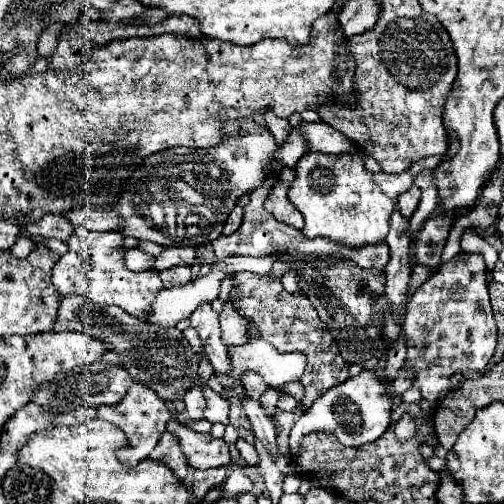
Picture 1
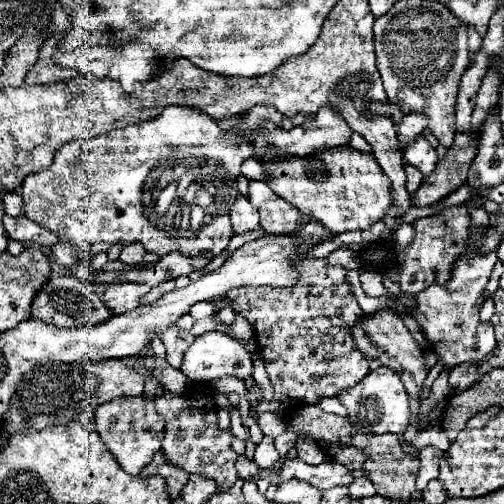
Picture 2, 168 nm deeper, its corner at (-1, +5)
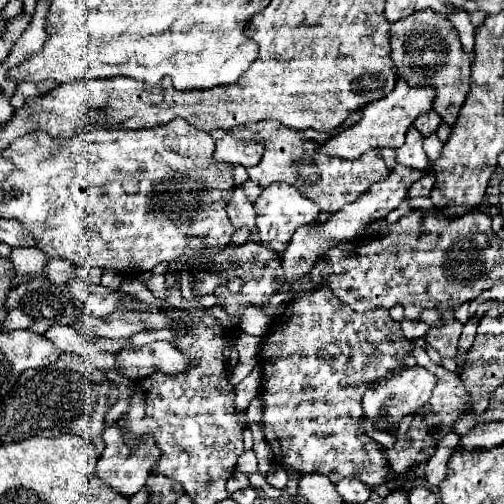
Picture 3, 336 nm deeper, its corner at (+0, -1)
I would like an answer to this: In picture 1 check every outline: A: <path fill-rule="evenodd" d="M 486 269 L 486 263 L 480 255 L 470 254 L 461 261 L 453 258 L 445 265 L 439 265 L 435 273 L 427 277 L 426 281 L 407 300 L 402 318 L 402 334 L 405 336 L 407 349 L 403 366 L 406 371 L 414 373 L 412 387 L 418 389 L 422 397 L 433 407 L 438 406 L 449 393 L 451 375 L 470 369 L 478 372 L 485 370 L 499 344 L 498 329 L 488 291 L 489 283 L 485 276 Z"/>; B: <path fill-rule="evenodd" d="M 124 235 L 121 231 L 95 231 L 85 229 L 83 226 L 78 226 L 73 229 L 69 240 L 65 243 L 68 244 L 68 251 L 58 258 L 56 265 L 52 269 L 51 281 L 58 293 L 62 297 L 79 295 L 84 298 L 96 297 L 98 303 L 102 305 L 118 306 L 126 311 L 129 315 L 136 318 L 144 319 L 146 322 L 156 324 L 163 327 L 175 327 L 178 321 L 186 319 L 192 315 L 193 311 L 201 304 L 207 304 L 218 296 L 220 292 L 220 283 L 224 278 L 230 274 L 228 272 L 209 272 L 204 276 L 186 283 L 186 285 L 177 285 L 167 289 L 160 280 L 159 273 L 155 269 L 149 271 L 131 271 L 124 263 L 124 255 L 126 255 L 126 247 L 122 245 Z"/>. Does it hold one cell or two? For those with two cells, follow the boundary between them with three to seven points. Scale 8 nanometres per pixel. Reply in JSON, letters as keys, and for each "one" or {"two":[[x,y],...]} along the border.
{"A":"one","B":{"two":[[165,288],[154,298],[150,305],[150,312],[144,319]]}}

